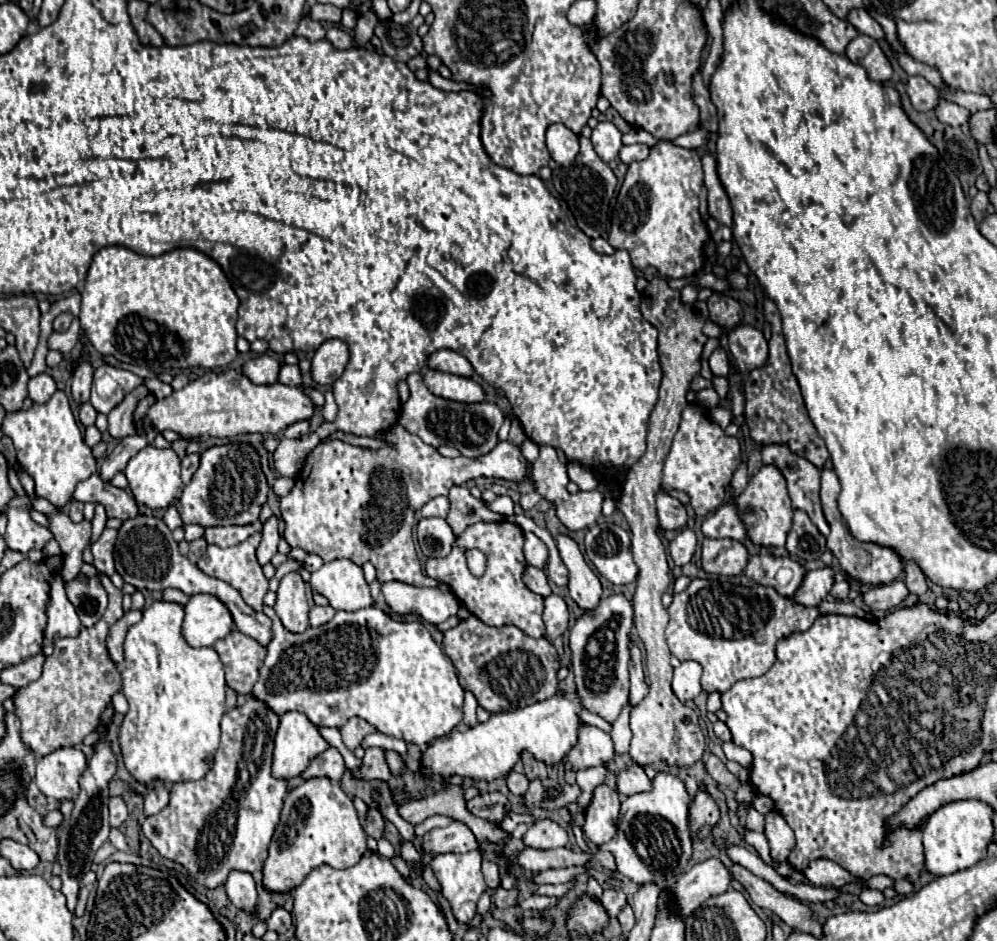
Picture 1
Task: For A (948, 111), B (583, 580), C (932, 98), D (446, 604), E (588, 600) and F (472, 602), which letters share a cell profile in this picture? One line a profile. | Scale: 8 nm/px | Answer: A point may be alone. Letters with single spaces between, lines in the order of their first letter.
A
B E
C
D
F

